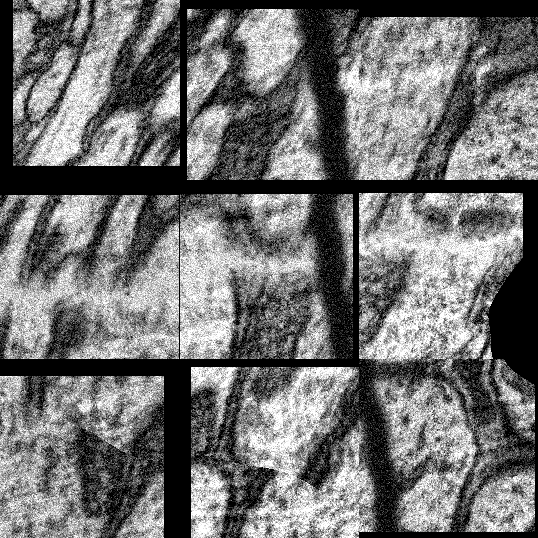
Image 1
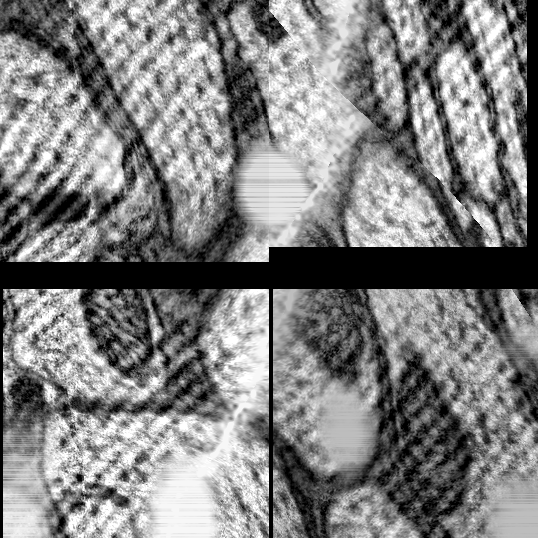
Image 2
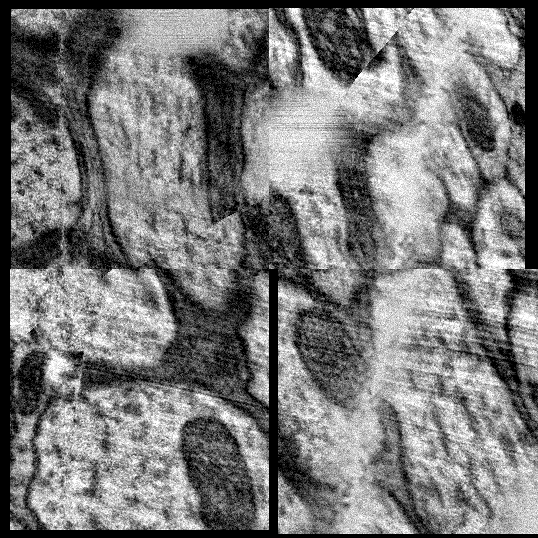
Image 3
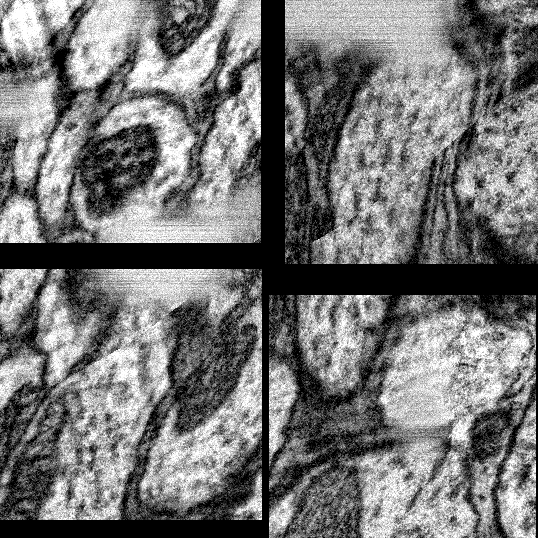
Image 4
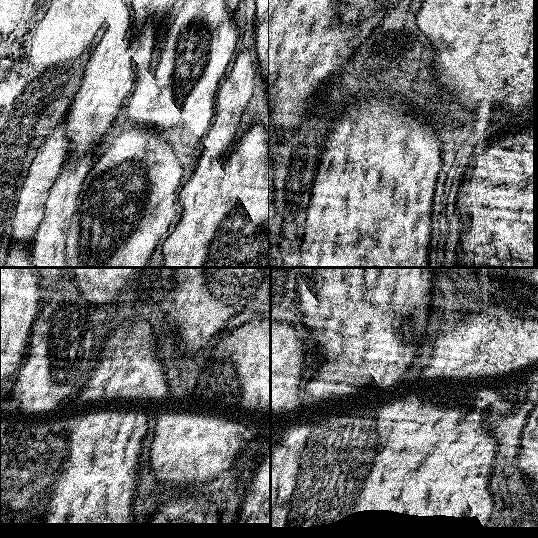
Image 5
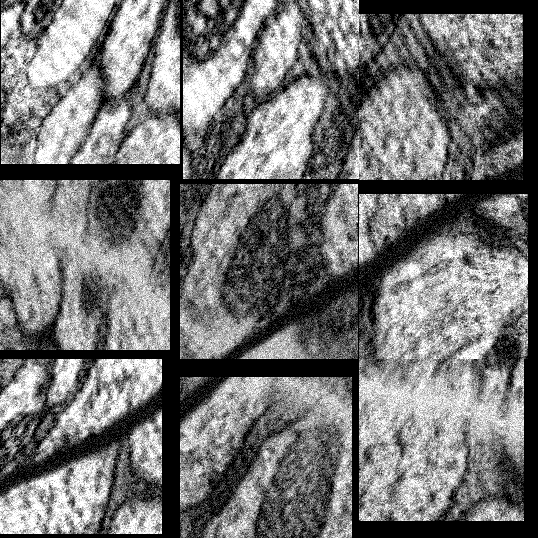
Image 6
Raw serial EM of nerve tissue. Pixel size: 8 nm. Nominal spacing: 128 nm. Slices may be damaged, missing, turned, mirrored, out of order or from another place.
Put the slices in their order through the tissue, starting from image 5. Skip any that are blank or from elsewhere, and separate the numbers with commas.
5, 4, 6, 3, 1, 2

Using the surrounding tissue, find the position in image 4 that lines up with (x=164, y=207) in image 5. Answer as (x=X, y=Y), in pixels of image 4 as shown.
(x=181, y=164)

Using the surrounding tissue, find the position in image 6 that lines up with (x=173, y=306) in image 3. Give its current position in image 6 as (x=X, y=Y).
(x=363, y=301)

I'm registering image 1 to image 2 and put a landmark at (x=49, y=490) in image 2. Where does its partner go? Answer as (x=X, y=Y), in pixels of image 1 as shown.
(x=471, y=458)

